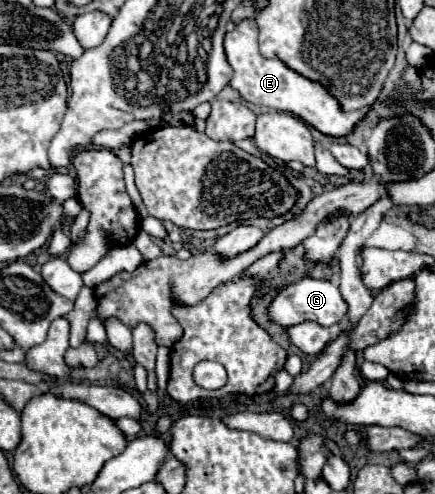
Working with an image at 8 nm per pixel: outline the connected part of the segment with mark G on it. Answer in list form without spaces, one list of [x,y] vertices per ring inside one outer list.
[[[304,277],[302,281],[284,287],[276,299],[272,301],[268,315],[272,321],[276,321],[282,327],[292,327],[292,325],[300,325],[304,321],[316,321],[318,325],[324,327],[332,327],[336,323],[340,323],[348,313],[348,305],[340,295],[340,289],[328,281],[328,279],[312,279],[312,277]]]

